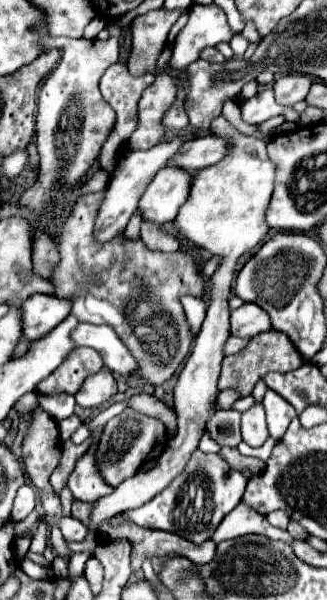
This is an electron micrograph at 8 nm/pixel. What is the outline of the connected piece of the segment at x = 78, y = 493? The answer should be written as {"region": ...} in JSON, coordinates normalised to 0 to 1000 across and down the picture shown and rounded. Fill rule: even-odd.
{"region":[[[309,717],[284,720],[284,727],[291,727],[291,740],[272,747],[272,753],[254,763],[242,763],[217,797],[205,803],[205,813],[217,817],[223,830],[248,833],[248,837],[291,837],[297,830],[309,830],[346,817],[339,810],[321,810],[321,803],[309,803],[309,793],[297,790],[297,780],[284,777],[284,747],[297,743]]]}

